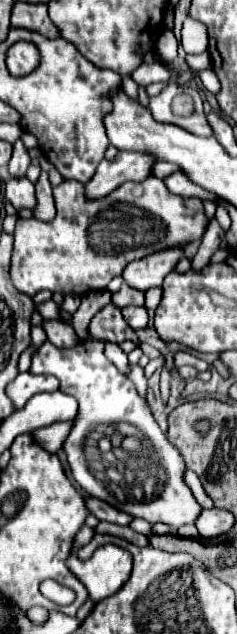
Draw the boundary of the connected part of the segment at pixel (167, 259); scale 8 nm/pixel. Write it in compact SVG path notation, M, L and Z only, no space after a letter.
M171 247L167 251L147 255L147 259L129 263L123 271L123 279L131 287L147 291L153 285L161 285L165 275L175 269L181 257L183 257L183 247Z

